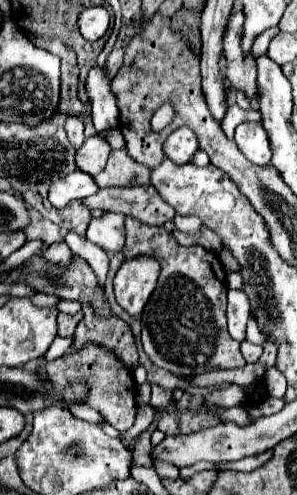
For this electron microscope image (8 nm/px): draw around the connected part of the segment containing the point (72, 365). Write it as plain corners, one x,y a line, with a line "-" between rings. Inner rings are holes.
87,345
85,349
81,349
81,353
69,353
69,355
65,353
63,357
47,363
45,371
57,389
65,389
71,381
79,381
79,379
91,381
91,393
87,405
95,407
117,431
123,433
131,429
137,411
135,381
131,377
131,371
125,369
121,361
113,357
113,353
109,353
107,349
99,349
97,345

